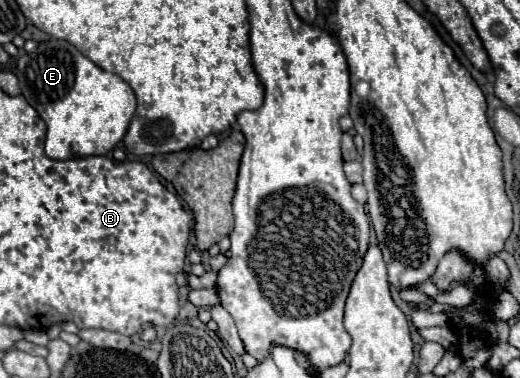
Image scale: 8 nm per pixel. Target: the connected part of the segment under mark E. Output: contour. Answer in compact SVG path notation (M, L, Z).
M49 39L37 45L33 53L17 59L17 77L21 95L35 107L47 125L45 155L49 159L73 159L85 155L105 155L127 133L135 115L135 93L117 75L101 71L75 45Z

